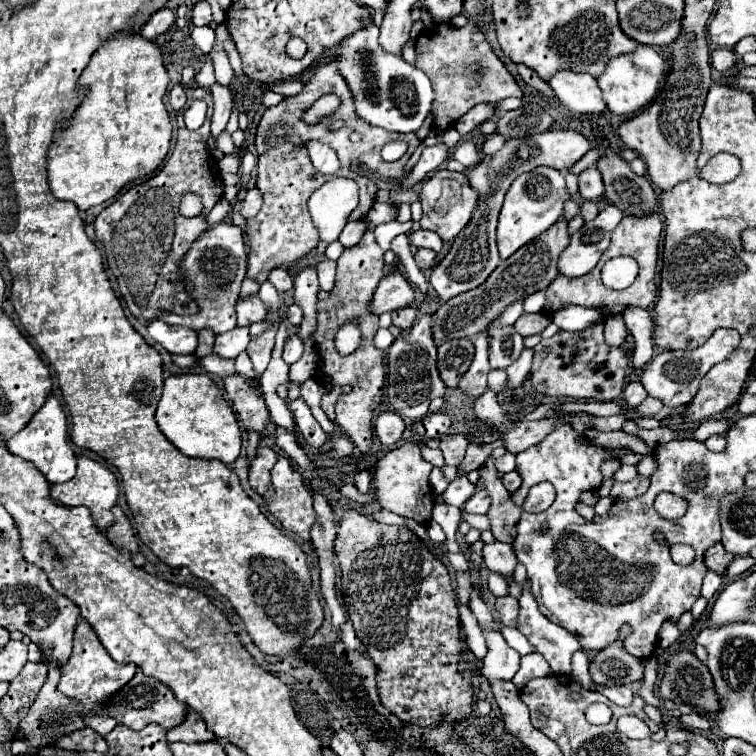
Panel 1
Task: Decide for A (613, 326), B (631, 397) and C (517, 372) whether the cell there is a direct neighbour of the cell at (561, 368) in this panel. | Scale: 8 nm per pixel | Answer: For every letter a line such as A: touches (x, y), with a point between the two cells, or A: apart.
A: touches (604, 338)
B: touches (623, 388)
C: touches (531, 365)

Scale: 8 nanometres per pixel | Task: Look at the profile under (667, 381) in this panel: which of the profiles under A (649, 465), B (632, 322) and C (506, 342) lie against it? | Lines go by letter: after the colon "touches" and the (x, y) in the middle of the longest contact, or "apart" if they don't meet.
A: apart
B: touches (647, 363)
C: apart

